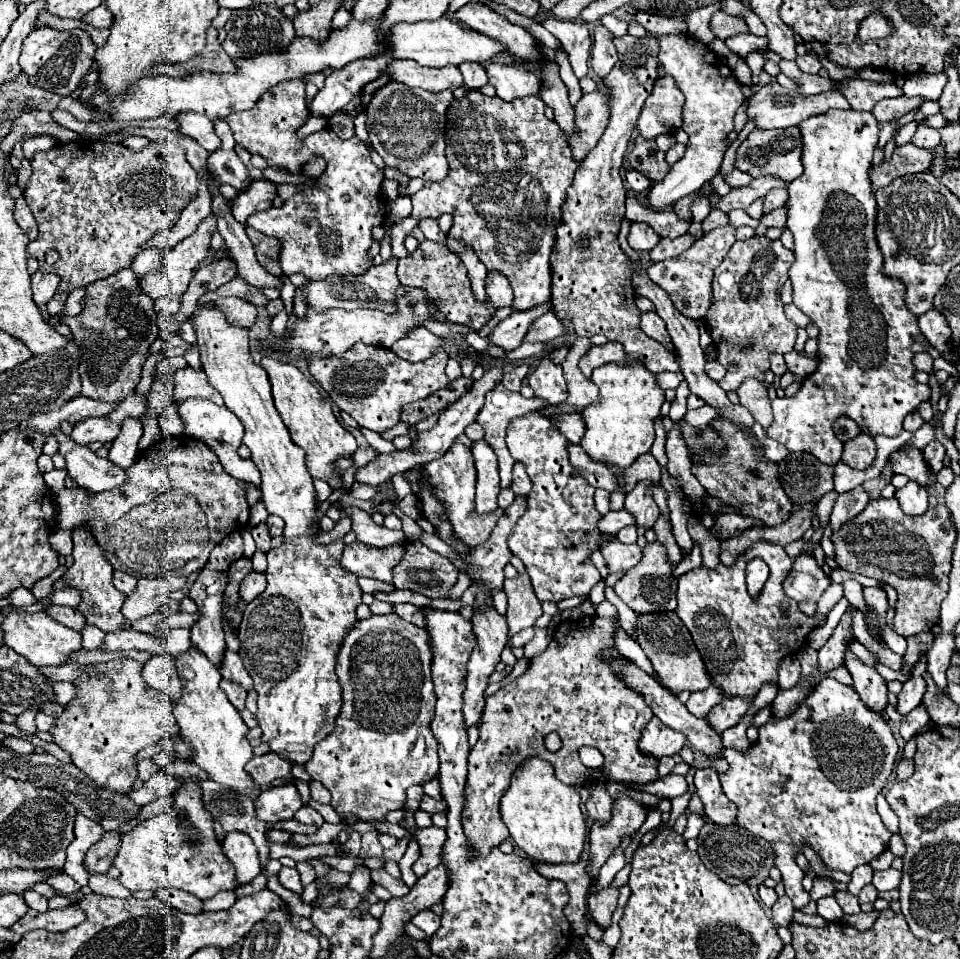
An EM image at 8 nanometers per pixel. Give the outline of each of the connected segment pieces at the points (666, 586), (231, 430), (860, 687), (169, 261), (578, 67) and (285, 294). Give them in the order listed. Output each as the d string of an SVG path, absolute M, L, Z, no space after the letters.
M660 542L646 544L642 560L614 584L614 592L636 614L654 614L660 610L672 612L676 608L676 578L672 578L672 564L666 558L666 548Z
M190 398L190 400L184 400L182 404L178 404L176 410L186 424L186 428L184 428L186 436L192 436L192 438L208 444L218 454L220 464L224 466L224 470L228 470L228 474L232 474L239 480L256 484L260 488L261 475L258 468L251 459L243 459L237 453L238 446L242 444L242 438L244 438L244 426L240 426L240 420L226 406L216 406L208 400L200 400L200 398Z
M846 654L844 664L846 664L848 672L852 674L852 680L854 680L852 688L858 692L860 700L868 706L868 710L886 718L884 708L888 704L888 690L886 690L884 678L876 672L876 668L862 664L852 654Z
M210 214L208 218L204 218L204 222L200 222L200 226L196 228L194 234L184 238L176 248L172 248L162 258L162 270L158 274L146 274L146 276L140 278L142 290L146 294L150 294L154 300L162 298L162 296L180 296L180 294L184 294L184 290L188 288L188 282L192 280L192 270L198 266L200 260L204 260L208 256L208 248L210 248L210 240L212 240L214 232L216 232L216 216Z
M558 18L544 20L543 26L548 28L564 46L570 56L570 64L578 78L588 74L588 58L590 58L590 30L580 22L568 22Z
M282 276L282 280L284 280L284 286L280 290L280 298L284 302L284 312L288 316L292 316L292 310L294 310L294 290L292 288L296 288L296 286L286 276Z

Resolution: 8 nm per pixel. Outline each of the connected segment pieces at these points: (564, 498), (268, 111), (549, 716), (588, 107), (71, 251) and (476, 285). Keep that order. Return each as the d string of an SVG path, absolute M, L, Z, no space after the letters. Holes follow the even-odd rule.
M540 412L514 418L506 430L506 444L514 460L526 466L532 480L528 494L528 510L516 522L514 534L508 538L509 548L518 556L532 580L532 588L540 602L560 602L564 598L586 598L602 580L596 566L590 562L590 552L596 550L602 536L596 530L600 512L594 506L594 486L588 484L568 460L568 440Z
M280 82L280 86L272 86L272 90L262 94L260 102L256 102L252 110L234 112L226 118L234 132L234 140L240 146L244 146L248 152L262 154L270 164L284 166L288 173L300 174L304 162L308 162L314 154L324 156L328 162L326 172L316 180L314 186L306 186L300 194L286 200L282 208L270 208L252 214L248 218L248 224L254 230L260 230L262 234L280 234L280 242L282 242L280 266L286 276L294 272L302 272L308 280L316 280L318 276L332 276L332 274L338 276L363 274L374 264L374 260L368 256L368 250L372 246L372 226L380 226L386 216L386 198L380 192L380 184L384 176L370 160L370 152L364 146L364 142L360 142L358 136L350 140L342 140L332 130L320 130L304 140L298 140L296 130L306 122L306 116L308 116L306 82Z
M584 616L574 622L562 622L554 630L548 648L530 660L528 670L486 698L480 738L468 756L466 806L462 812L468 842L480 854L488 854L490 848L510 836L502 824L500 798L508 790L514 772L528 758L550 762L556 778L568 786L604 780L626 780L644 786L658 778L658 758L644 754L638 746L640 734L652 718L652 710L648 710L640 694L628 690L628 686L596 658L600 650L616 650L614 636L618 628L618 616ZM550 732L556 732L562 740L558 752L550 752L544 746L544 736ZM586 744L604 754L600 768L586 768L580 762L578 748Z
M604 86L578 100L578 104L576 104L578 136L574 136L570 140L572 154L578 162L582 162L586 158L588 150L592 150L596 146L598 138L606 130L608 118L610 118L610 98L612 98L612 94Z
M82 138L68 144L56 144L48 152L36 152L30 164L32 176L24 190L24 198L36 218L40 234L28 244L28 254L38 260L42 272L54 272L60 276L58 294L70 294L76 288L86 288L100 278L128 268L152 234L176 224L182 208L196 194L198 182L198 174L188 164L184 150L172 142L150 142L142 152L134 152L124 144ZM48 250L60 254L56 264L44 262Z
M448 238L448 248L450 248L452 252L460 254L464 266L468 268L468 278L470 278L470 282L472 282L472 292L474 292L476 300L478 300L480 304L486 304L486 302L488 302L488 292L486 292L486 286L484 286L484 278L486 278L488 272L486 272L484 264L476 258L476 254L474 254L470 248L468 248L466 244L462 244L462 242L456 242L456 240Z

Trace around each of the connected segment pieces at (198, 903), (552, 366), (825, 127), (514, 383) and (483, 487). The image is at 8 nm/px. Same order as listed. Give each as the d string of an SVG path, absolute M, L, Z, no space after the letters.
M162 888L156 892L156 896L160 900L164 900L166 904L178 908L180 912L186 912L186 914L200 914L202 912L202 900L192 896L192 894L186 894L184 890L178 890L178 888Z
M544 354L540 360L540 366L532 372L528 378L530 388L534 390L536 396L546 398L548 406L560 404L566 400L568 390L566 390L566 380L562 372L562 364L556 364L550 354Z
M828 110L824 114L818 114L818 116L812 116L808 120L804 120L800 124L800 130L802 130L802 142L804 142L804 152L802 152L802 164L804 164L804 174L800 178L796 178L794 182L788 184L788 230L792 232L794 236L794 254L796 254L796 260L790 268L790 280L794 284L794 304L812 320L812 324L818 326L820 334L818 334L818 366L816 370L804 378L800 390L792 396L792 398L776 398L771 402L772 410L774 410L774 422L772 426L766 430L766 434L772 438L772 440L778 440L780 444L784 444L790 452L804 452L808 450L810 454L814 454L820 462L828 464L828 466L834 466L840 456L842 456L842 442L836 438L834 434L834 422L836 418L840 416L848 416L852 418L862 432L866 432L868 436L898 436L902 432L902 420L906 414L914 412L918 408L918 404L922 400L928 400L930 398L930 386L916 382L914 374L916 374L916 368L912 364L912 358L914 354L918 352L928 352L930 348L930 342L928 338L922 334L920 326L918 326L918 316L912 314L908 310L908 306L904 304L904 284L900 282L900 278L888 278L884 274L884 256L880 254L880 248L878 248L878 242L876 242L876 194L872 190L872 182L870 182L870 166L872 166L872 152L876 148L876 142L878 142L878 132L880 132L880 126L874 118L872 112L864 112L864 110Z
M522 364L522 366L518 366L518 368L510 370L510 372L506 372L506 374L504 374L504 388L510 390L510 392L520 392L522 380L526 378L528 370L530 370L530 368L528 368L526 364Z
M478 440L472 444L472 456L476 466L476 514L490 514L498 508L498 494L500 494L500 476L496 454L488 446L486 440Z

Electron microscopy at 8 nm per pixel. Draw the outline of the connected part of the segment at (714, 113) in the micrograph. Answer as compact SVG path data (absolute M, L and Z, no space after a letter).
M660 34L654 36L658 42L658 60L664 74L672 76L680 92L684 94L684 108L682 108L682 130L690 136L686 144L686 154L678 160L664 180L654 182L646 192L646 204L652 210L670 208L678 198L696 192L704 182L716 176L724 152L728 148L726 134L734 128L734 114L744 104L744 94L740 90L738 80L734 78L732 70L704 44L696 42L694 38L686 38L688 34Z

